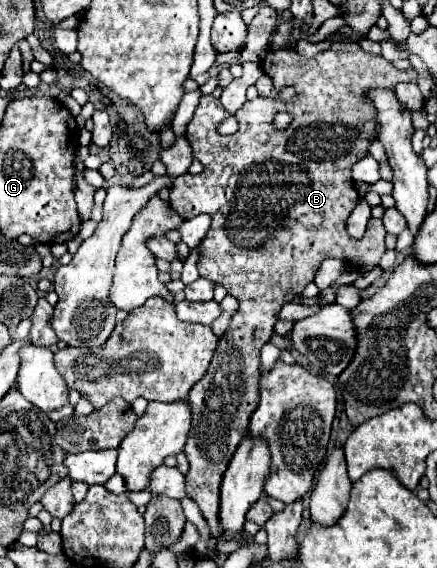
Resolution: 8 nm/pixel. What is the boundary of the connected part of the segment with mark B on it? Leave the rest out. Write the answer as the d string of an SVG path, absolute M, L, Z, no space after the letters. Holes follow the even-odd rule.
M283 20L273 34L273 40L267 48L267 54L261 62L263 72L271 76L277 90L283 86L293 86L297 90L297 100L283 104L271 98L247 100L237 112L239 130L235 134L223 136L217 132L219 124L231 114L221 106L215 96L201 96L193 120L187 128L187 140L193 146L195 158L205 166L203 174L183 174L175 180L171 188L171 206L183 216L193 218L197 214L209 214L213 218L211 230L201 242L199 256L199 274L211 282L217 282L227 288L231 296L239 300L239 308L231 318L229 330L219 338L217 352L209 372L191 388L191 430L185 444L185 456L189 460L187 472L187 494L199 504L211 536L219 536L221 528L217 526L217 504L219 504L219 484L221 476L237 450L239 442L247 434L249 416L259 404L259 350L269 342L273 334L275 316L285 302L291 302L303 292L303 288L313 280L319 264L325 258L345 260L347 266L377 266L385 254L385 228L381 220L371 220L367 224L365 236L353 240L347 234L347 218L357 206L359 194L353 188L351 168L363 156L369 154L369 146L377 140L377 110L367 94L375 88L393 90L399 82L419 82L419 72L415 68L399 70L379 54L365 52L355 40L347 36L329 36L331 46L323 52L317 52L311 58L305 58L297 52L297 46L289 42L293 34L293 20ZM277 112L291 114L291 124L285 130L275 128L273 116Z

